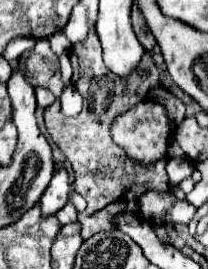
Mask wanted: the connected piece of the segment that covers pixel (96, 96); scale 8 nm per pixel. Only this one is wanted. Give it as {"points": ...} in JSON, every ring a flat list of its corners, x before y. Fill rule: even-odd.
{"points":[[95,30,89,32,85,42,71,48,69,58,73,64,71,82,83,94,85,106,81,114,77,114,75,118,67,118,61,114,59,100,55,100,45,110,45,126,53,142,61,148,61,152,65,154,65,158,71,162,75,170,73,190,87,200,87,210,79,214,79,222,83,226,81,236,85,240,87,236,93,236,95,232,115,230,115,226,109,220,121,214,123,210,127,210,137,196,149,190,159,190,159,192,169,190,167,172,165,172,167,158,143,168,141,162,127,158,127,154,111,140,111,122,123,112,127,112,129,108,133,108,137,102,141,102,151,86,159,86,159,70,153,64,151,56,147,52,143,56,143,72,149,72,149,76,135,74,129,78,129,86,121,82,115,74,111,74,107,66,103,64,101,44]]}

